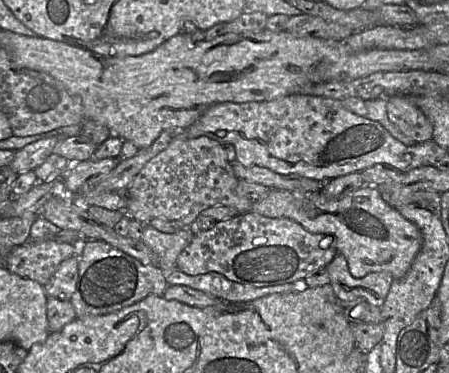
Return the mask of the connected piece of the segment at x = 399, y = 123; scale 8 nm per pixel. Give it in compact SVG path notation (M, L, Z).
M407 95L390 97L386 109L389 120L416 143L432 140L432 124L411 97Z

